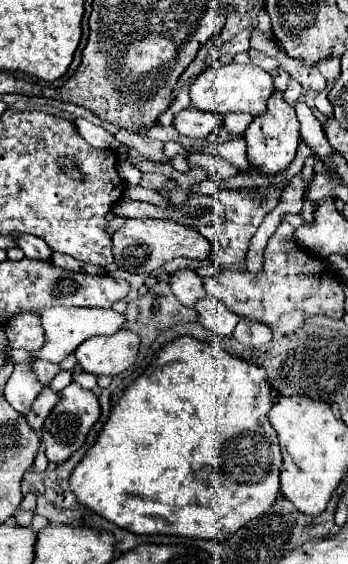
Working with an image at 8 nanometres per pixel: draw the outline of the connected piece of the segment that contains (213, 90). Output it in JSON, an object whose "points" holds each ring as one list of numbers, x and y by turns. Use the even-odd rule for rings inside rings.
{"points":[[229,63,229,65,219,65,219,67,209,67,205,69,195,83,191,85,191,107,199,111,211,111,217,115,227,115,227,113,249,113,249,115,261,115,265,113,267,99,273,93,273,81,267,71,255,65,239,65,239,63]]}

